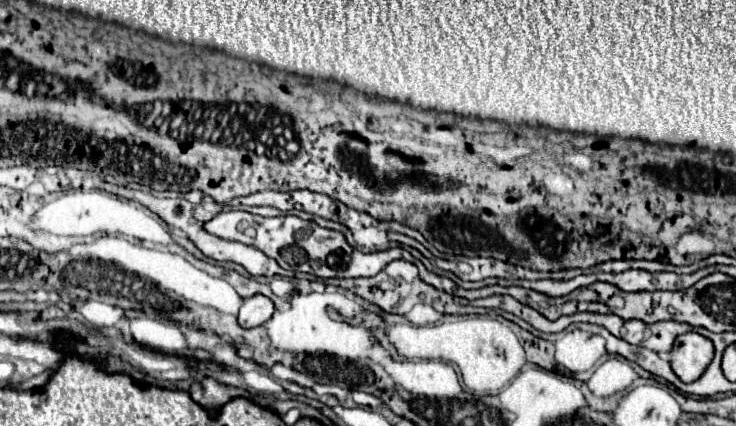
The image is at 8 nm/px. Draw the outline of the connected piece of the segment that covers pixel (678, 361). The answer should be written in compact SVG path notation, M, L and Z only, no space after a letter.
M688 332L676 338L670 356L672 356L670 366L674 374L682 382L694 382L696 378L702 376L706 366L712 362L714 346L708 338L696 332Z

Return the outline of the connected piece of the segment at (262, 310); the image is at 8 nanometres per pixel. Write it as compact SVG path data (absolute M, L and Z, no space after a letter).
M256 294L244 300L238 314L238 322L242 328L256 328L256 326L262 326L272 314L274 314L272 300L262 294Z

